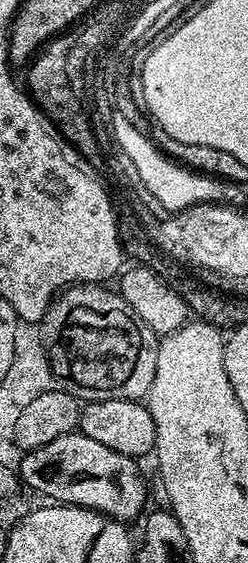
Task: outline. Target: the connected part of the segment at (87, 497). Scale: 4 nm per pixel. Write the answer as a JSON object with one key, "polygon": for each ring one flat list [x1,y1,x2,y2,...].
{"polygon":[[73,431,25,452,18,475,23,484,25,482,51,502,82,506,128,523,130,519,141,516,146,501,146,487,137,465,135,458,105,447,84,433]]}

